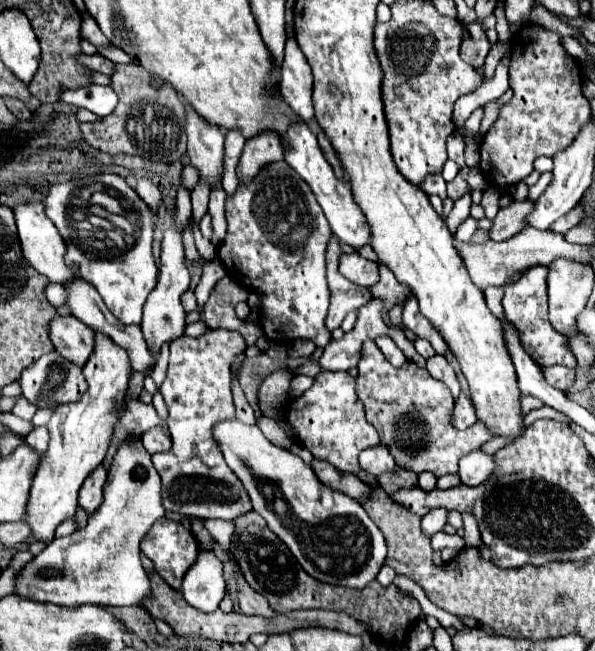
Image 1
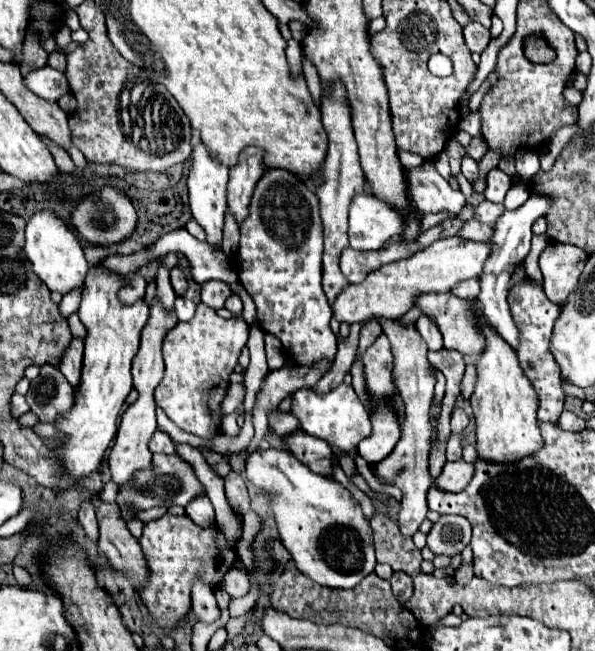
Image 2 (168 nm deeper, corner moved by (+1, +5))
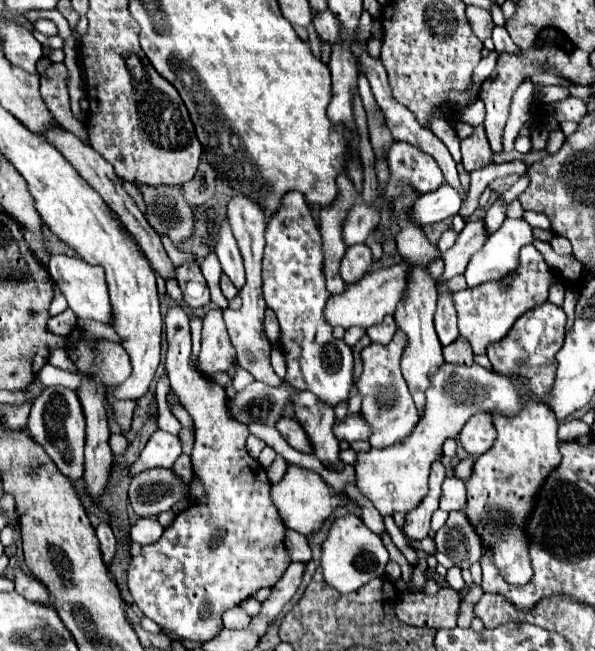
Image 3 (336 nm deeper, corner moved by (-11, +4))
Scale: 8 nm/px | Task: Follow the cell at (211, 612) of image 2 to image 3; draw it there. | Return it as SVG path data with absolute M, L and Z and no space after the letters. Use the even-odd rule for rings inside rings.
M240 606L226 610L222 620L224 620L224 628L238 628L238 630L242 630L244 626L248 626L248 622L252 622L252 618Z

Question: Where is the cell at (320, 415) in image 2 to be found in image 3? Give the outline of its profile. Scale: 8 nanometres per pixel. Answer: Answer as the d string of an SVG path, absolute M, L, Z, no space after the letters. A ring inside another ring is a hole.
M346 416L344 422L334 424L334 434L338 440L368 440L370 426L362 420L362 416Z

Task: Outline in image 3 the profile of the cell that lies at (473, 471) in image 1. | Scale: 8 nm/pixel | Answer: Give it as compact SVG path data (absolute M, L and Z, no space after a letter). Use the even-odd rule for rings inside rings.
M448 476L442 484L440 510L446 510L446 512L462 510L464 504L466 504L466 482L458 480L456 476Z

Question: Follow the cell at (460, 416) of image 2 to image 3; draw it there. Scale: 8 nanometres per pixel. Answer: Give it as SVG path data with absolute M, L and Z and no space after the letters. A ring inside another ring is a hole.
M490 414L472 416L460 432L460 442L470 456L484 454L496 440L496 428Z

